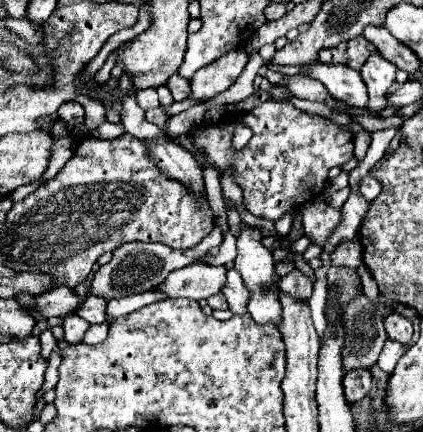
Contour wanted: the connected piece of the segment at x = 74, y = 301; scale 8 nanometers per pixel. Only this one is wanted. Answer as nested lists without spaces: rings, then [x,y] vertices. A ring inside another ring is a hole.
[[[56,287],[50,289],[38,297],[34,297],[34,311],[38,311],[44,317],[64,317],[66,313],[74,311],[78,307],[78,297],[74,289],[70,287]]]

